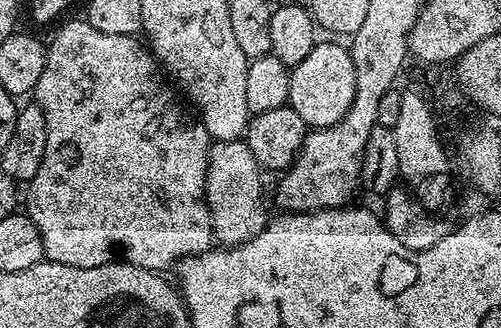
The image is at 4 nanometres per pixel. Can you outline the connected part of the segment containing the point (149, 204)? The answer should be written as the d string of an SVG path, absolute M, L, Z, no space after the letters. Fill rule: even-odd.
M87 18L72 19L69 23L61 22L56 31L52 43L47 44L46 69L42 69L42 77L38 77L38 85L34 97L42 97L42 106L46 107L46 121L50 121L50 127L46 127L46 139L52 139L52 143L46 143L46 161L38 165L38 173L28 180L28 208L26 214L34 221L36 227L42 227L40 235L44 242L44 259L49 263L61 263L62 265L78 265L97 267L107 263L121 262L130 265L138 265L142 269L150 269L161 273L167 272L167 267L175 268L186 255L200 255L213 246L212 214L208 212L208 202L204 200L204 182L208 172L208 148L210 136L208 130L199 118L183 102L176 98L177 92L166 91L157 76L162 72L161 64L155 55L139 38L131 35L115 35L114 33L102 33L90 25ZM54 243L72 243L74 255L65 253L58 255Z

